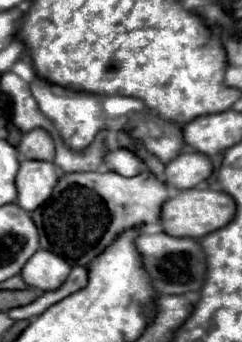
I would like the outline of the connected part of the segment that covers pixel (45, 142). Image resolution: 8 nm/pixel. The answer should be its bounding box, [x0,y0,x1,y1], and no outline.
[18,129,54,161]

